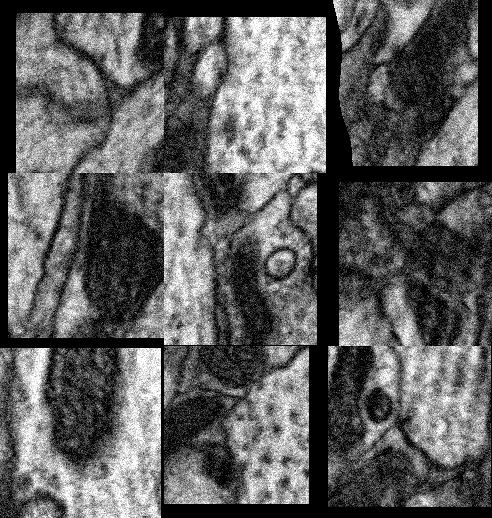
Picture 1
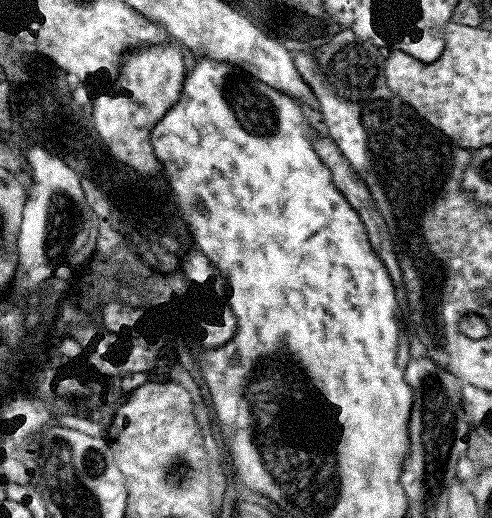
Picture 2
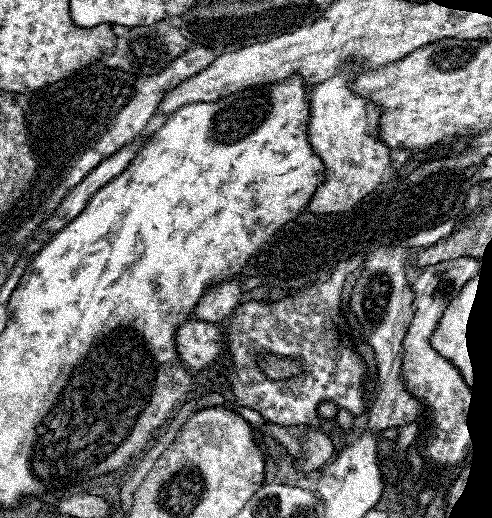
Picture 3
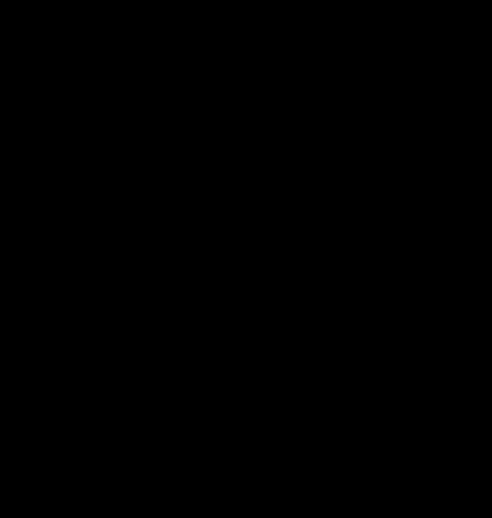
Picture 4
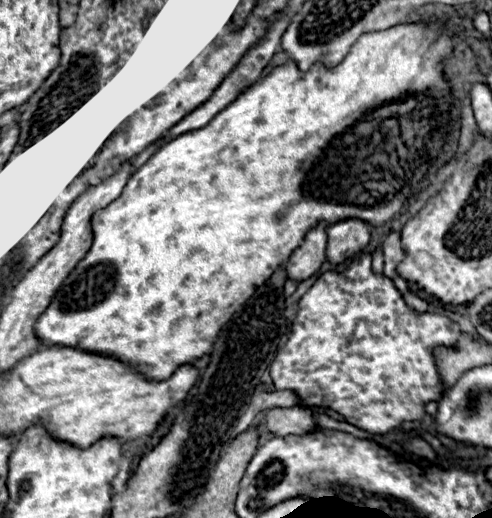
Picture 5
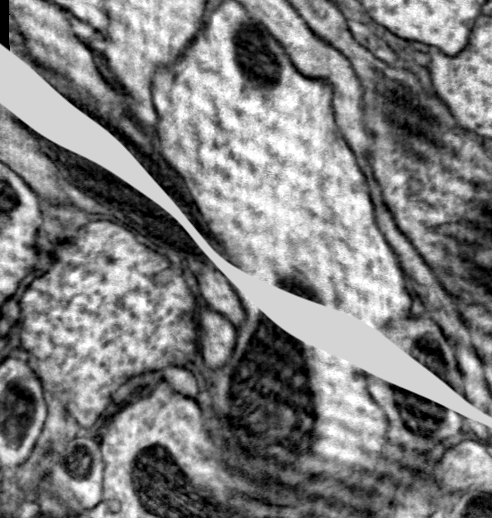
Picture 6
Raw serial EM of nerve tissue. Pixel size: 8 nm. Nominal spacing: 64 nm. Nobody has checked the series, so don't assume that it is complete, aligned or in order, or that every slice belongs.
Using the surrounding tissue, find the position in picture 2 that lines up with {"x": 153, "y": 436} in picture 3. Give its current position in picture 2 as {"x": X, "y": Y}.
{"x": 226, "y": 430}

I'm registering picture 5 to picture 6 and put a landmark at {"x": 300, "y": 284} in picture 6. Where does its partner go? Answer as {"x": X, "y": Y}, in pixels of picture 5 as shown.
{"x": 296, "y": 183}

